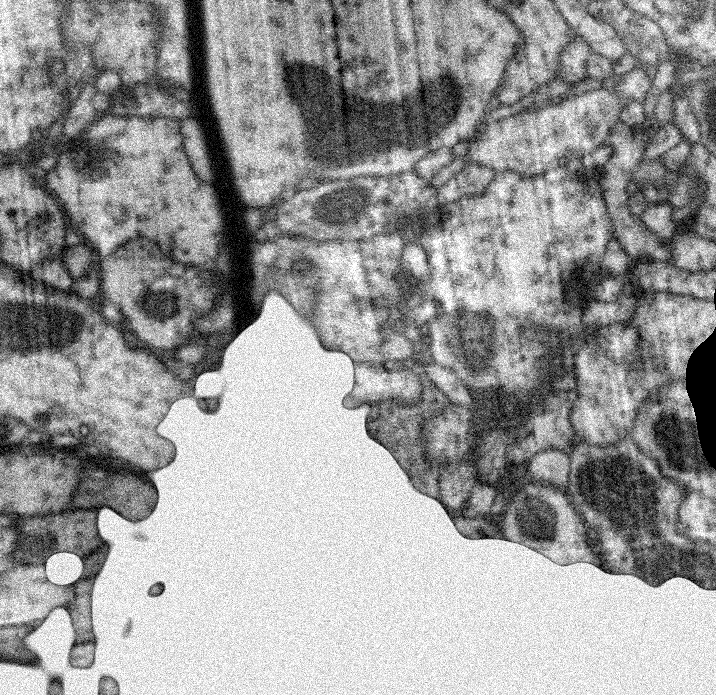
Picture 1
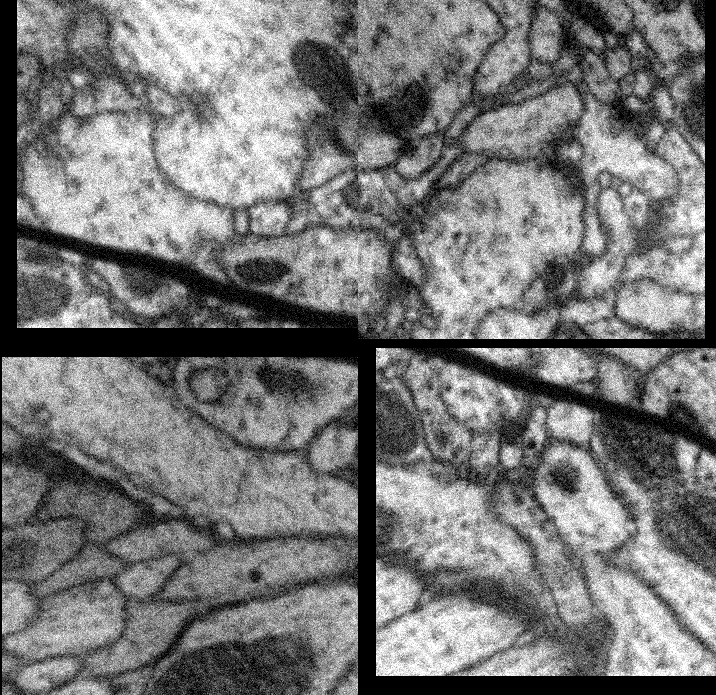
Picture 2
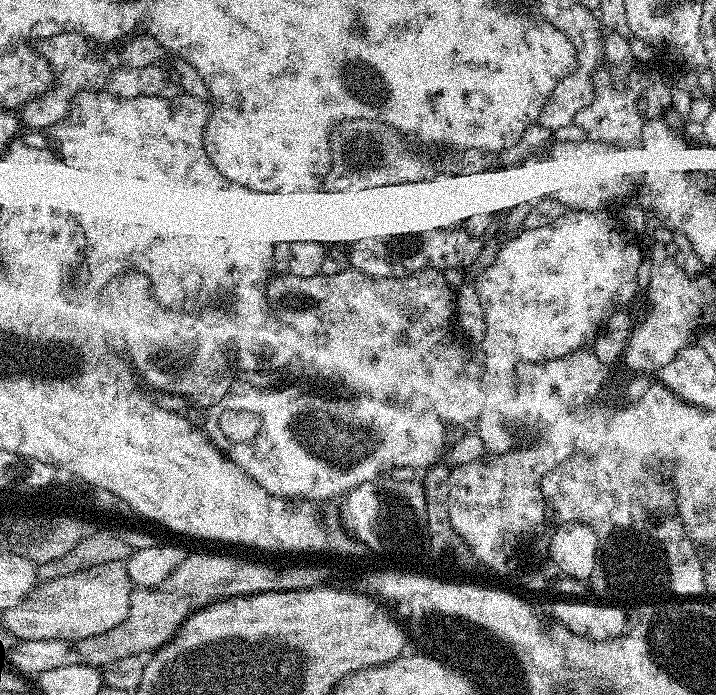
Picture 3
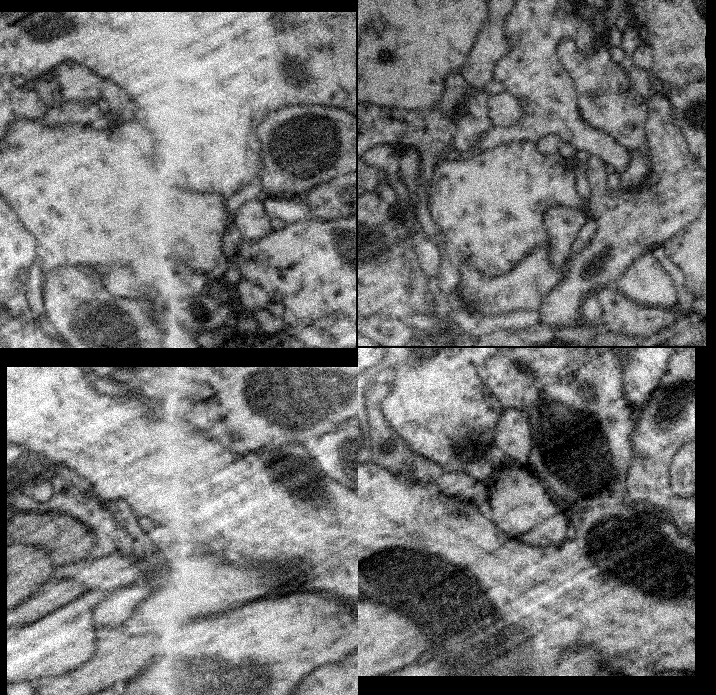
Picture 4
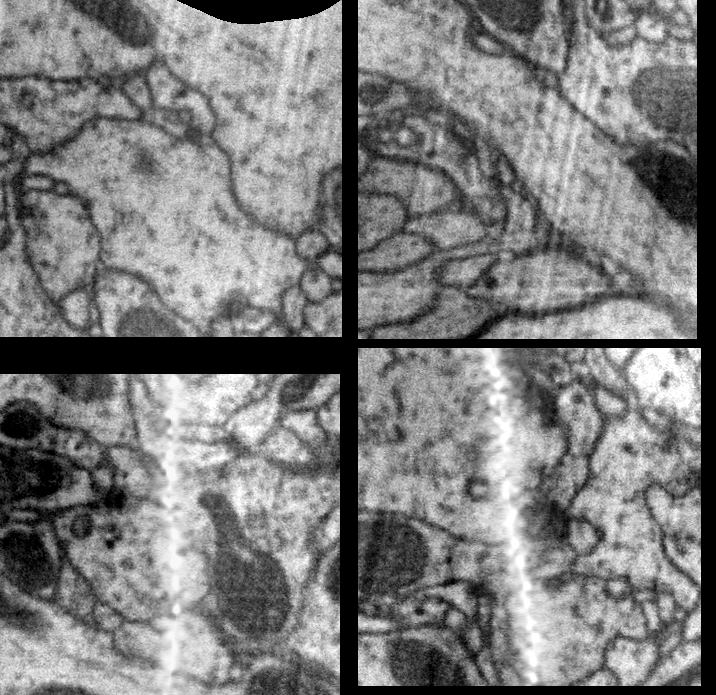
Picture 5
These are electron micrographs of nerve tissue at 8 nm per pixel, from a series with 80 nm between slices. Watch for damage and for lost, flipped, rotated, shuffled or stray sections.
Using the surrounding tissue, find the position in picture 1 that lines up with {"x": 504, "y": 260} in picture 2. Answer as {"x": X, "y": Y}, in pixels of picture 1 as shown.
{"x": 522, "y": 264}

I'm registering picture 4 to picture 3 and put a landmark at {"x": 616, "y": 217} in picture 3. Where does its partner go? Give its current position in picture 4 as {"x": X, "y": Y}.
{"x": 551, "y": 143}

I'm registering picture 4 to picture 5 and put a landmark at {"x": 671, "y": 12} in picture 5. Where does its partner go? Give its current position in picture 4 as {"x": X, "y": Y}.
{"x": 264, "y": 303}

